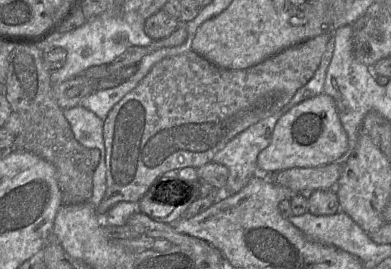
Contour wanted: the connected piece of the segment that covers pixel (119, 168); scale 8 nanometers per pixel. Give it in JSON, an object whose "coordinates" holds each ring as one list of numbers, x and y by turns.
{"coordinates":[[322,34,308,39,241,70,219,68,192,50,156,63,104,119,106,192,96,208,98,215,104,217,120,202,139,202,150,187,168,171,186,167,197,169,211,162,214,155,236,135,279,111,313,77,330,35,332,34]]}

